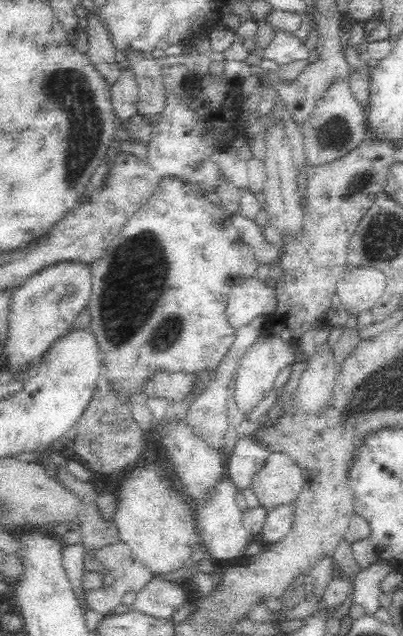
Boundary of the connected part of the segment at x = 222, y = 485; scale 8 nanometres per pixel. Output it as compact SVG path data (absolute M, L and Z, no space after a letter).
M227 478L218 484L216 495L208 502L193 508L196 514L196 531L200 536L199 546L205 551L214 563L223 560L233 560L242 556L246 547L252 541L252 535L243 526L241 521L242 512L237 507L235 495L237 487Z

